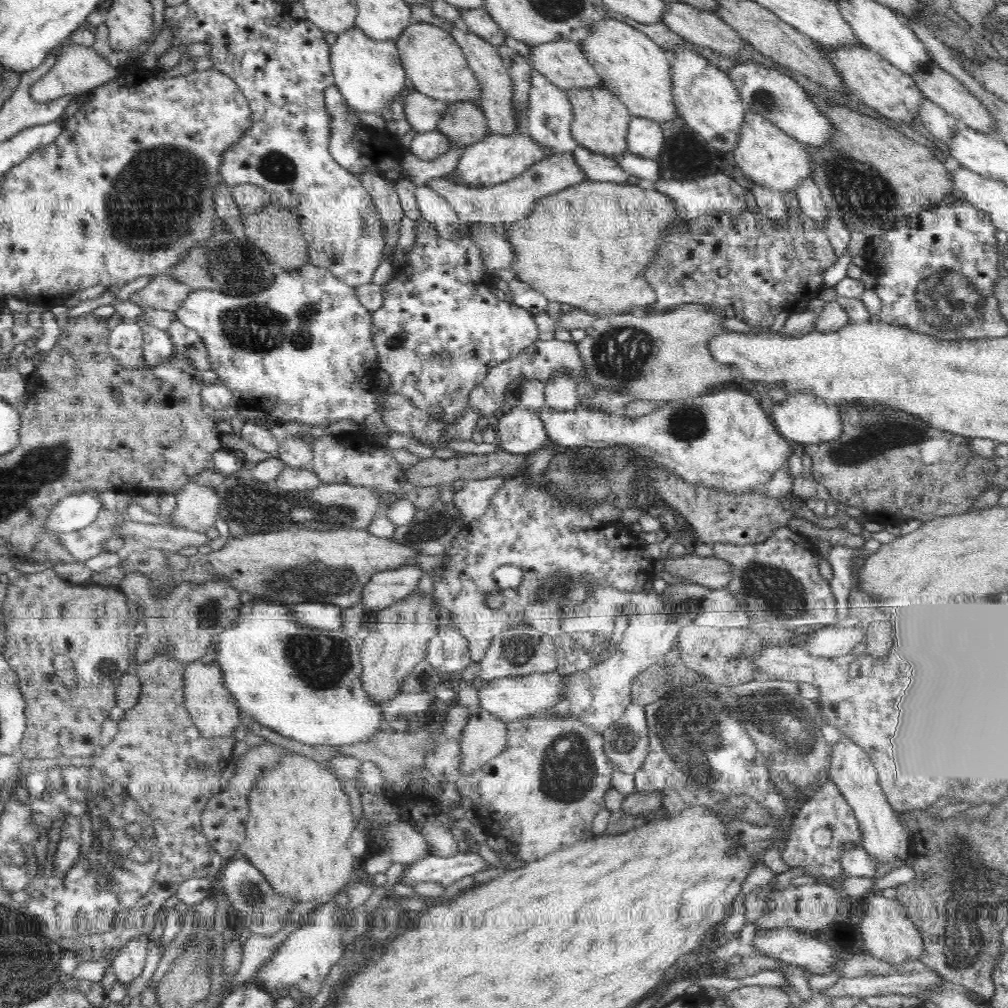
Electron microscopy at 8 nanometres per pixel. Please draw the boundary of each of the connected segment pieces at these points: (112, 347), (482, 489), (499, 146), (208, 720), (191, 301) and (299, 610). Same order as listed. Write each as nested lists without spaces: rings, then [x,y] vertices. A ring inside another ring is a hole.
[[[124,322],[110,329],[109,351],[118,364],[127,369],[142,369],[143,330],[137,322]]]
[[[493,476],[466,481],[461,490],[455,492],[453,502],[464,524],[472,523],[487,512],[492,497],[498,493],[505,479],[502,476]]]
[[[490,133],[480,141],[466,147],[464,154],[455,167],[455,176],[470,188],[494,186],[518,178],[529,166],[532,166],[554,153],[546,147],[540,147],[536,141],[526,134],[493,134]]]
[[[207,657],[186,663],[183,681],[184,704],[200,734],[208,738],[220,738],[220,736],[234,734],[240,722],[238,704],[232,697],[233,694],[224,686],[223,674],[217,662]]]
[[[309,262],[304,264],[300,270],[288,272],[278,268],[276,276],[272,283],[269,283],[266,290],[260,293],[250,293],[247,296],[223,294],[222,292],[201,289],[190,292],[184,300],[182,306],[173,312],[184,326],[196,331],[202,337],[208,355],[212,370],[218,375],[218,380],[224,383],[228,390],[233,394],[236,401],[250,400],[253,408],[264,411],[273,419],[279,421],[296,421],[311,426],[328,426],[332,422],[344,420],[354,420],[360,424],[368,414],[376,411],[377,408],[377,390],[375,388],[375,372],[377,371],[377,352],[373,343],[372,334],[372,312],[360,302],[356,297],[356,290],[344,281],[338,280],[327,268],[318,268]]]
[[[300,602],[290,606],[296,623],[317,630],[338,631],[342,630],[342,608],[334,604],[321,602]]]

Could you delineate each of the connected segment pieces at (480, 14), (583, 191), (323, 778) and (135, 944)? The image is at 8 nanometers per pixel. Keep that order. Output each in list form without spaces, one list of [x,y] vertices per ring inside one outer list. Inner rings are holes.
[[[484,9],[461,10],[461,25],[463,29],[480,36],[494,47],[502,47],[506,42],[506,32],[489,16]]]
[[[585,180],[540,198],[534,202],[528,218],[504,224],[501,230],[508,235],[514,251],[512,270],[516,272],[516,278],[529,284],[548,301],[570,304],[600,318],[642,313],[657,302],[656,291],[644,279],[644,268],[660,248],[662,236],[672,230],[678,212],[673,200],[658,190],[642,189],[628,182]]]
[[[286,752],[272,768],[262,770],[263,776],[248,796],[250,816],[246,824],[246,838],[240,844],[238,855],[248,859],[266,878],[274,892],[293,900],[293,906],[313,900],[315,906],[334,901],[341,890],[354,878],[355,856],[347,847],[352,831],[359,826],[352,816],[348,795],[340,788],[338,777],[326,767],[304,755]]]
[[[140,935],[136,939],[129,940],[111,957],[111,970],[118,982],[128,986],[142,974],[150,941],[148,935]]]

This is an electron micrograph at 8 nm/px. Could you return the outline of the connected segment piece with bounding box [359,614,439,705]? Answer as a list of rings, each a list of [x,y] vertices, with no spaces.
[[[434,614],[424,624],[374,624],[372,634],[360,642],[361,683],[369,699],[382,705],[384,700],[392,700],[400,694],[400,682],[412,674],[414,666],[426,661],[429,641],[437,634],[438,622]]]

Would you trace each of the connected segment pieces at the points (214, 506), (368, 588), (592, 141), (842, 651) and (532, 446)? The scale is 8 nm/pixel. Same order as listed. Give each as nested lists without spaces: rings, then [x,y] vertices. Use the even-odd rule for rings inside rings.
[[[189,481],[176,494],[176,499],[176,510],[169,516],[174,527],[206,535],[216,525],[220,500],[213,485]]]
[[[415,564],[378,572],[368,580],[361,592],[362,605],[372,610],[382,610],[392,606],[417,590],[422,576],[421,568]]]
[[[606,86],[598,89],[573,89],[566,92],[572,103],[572,137],[580,147],[598,155],[605,155],[611,159],[624,157],[628,149],[628,122],[630,122],[629,110],[622,101]]]
[[[830,626],[811,634],[803,648],[812,656],[833,659],[850,654],[863,640],[865,631],[858,627]]]
[[[516,406],[511,412],[499,414],[498,434],[502,450],[517,455],[538,450],[548,441],[539,413],[523,406]]]

